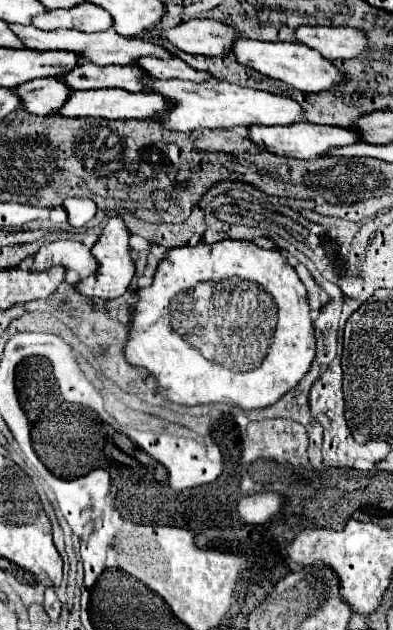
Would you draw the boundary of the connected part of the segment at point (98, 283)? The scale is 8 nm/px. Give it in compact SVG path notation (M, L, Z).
M111 217L109 219L109 223L105 225L99 241L93 245L91 253L97 259L99 269L95 271L95 275L79 281L75 285L75 289L81 295L89 297L89 299L95 299L95 297L99 297L99 299L121 297L127 291L127 287L129 287L129 283L131 283L133 275L135 275L135 265L133 265L133 259L129 257L129 231L123 225L123 219L119 219L119 217Z

